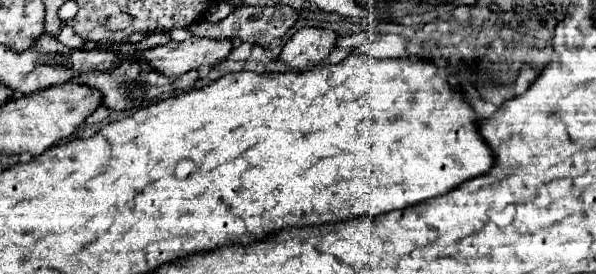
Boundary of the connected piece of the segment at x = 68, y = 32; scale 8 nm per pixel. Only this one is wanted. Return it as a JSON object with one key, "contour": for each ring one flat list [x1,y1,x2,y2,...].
{"contour":[[62,25,60,33,58,33,58,41,70,49,84,49,84,45,86,45,86,41,82,37,78,37,68,25]]}

